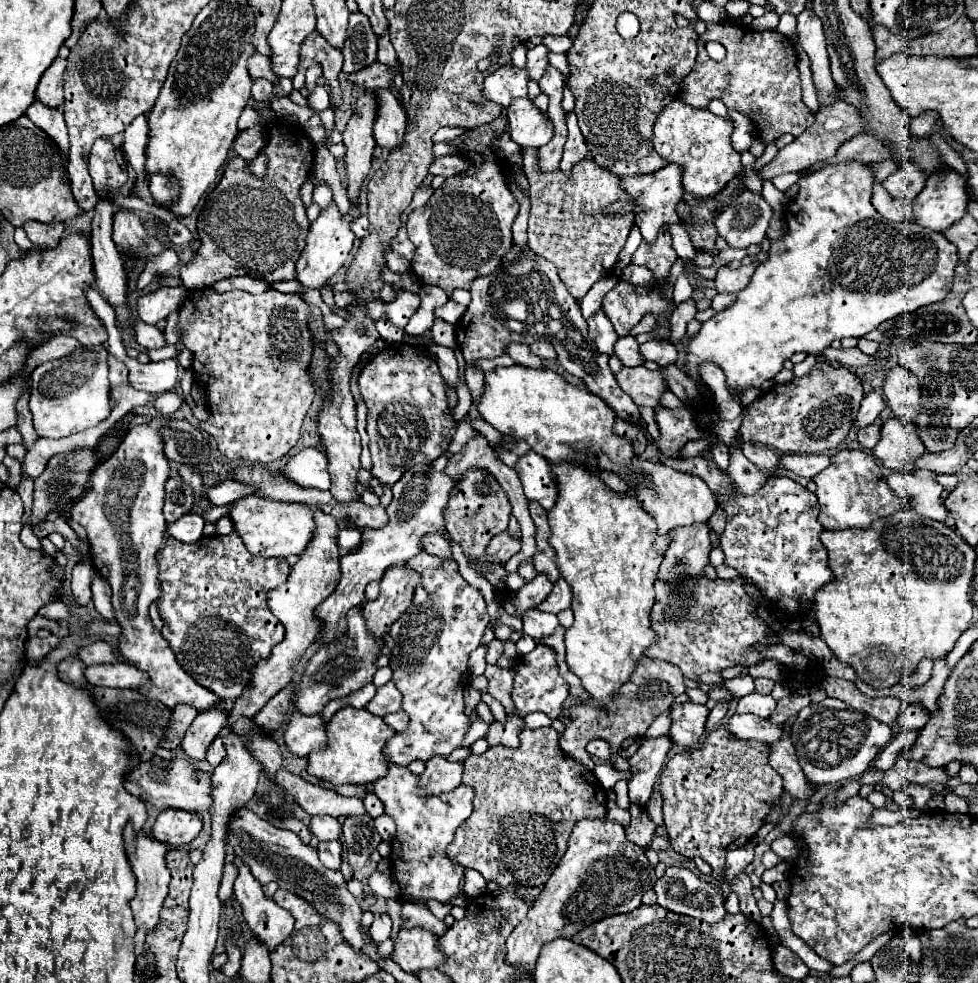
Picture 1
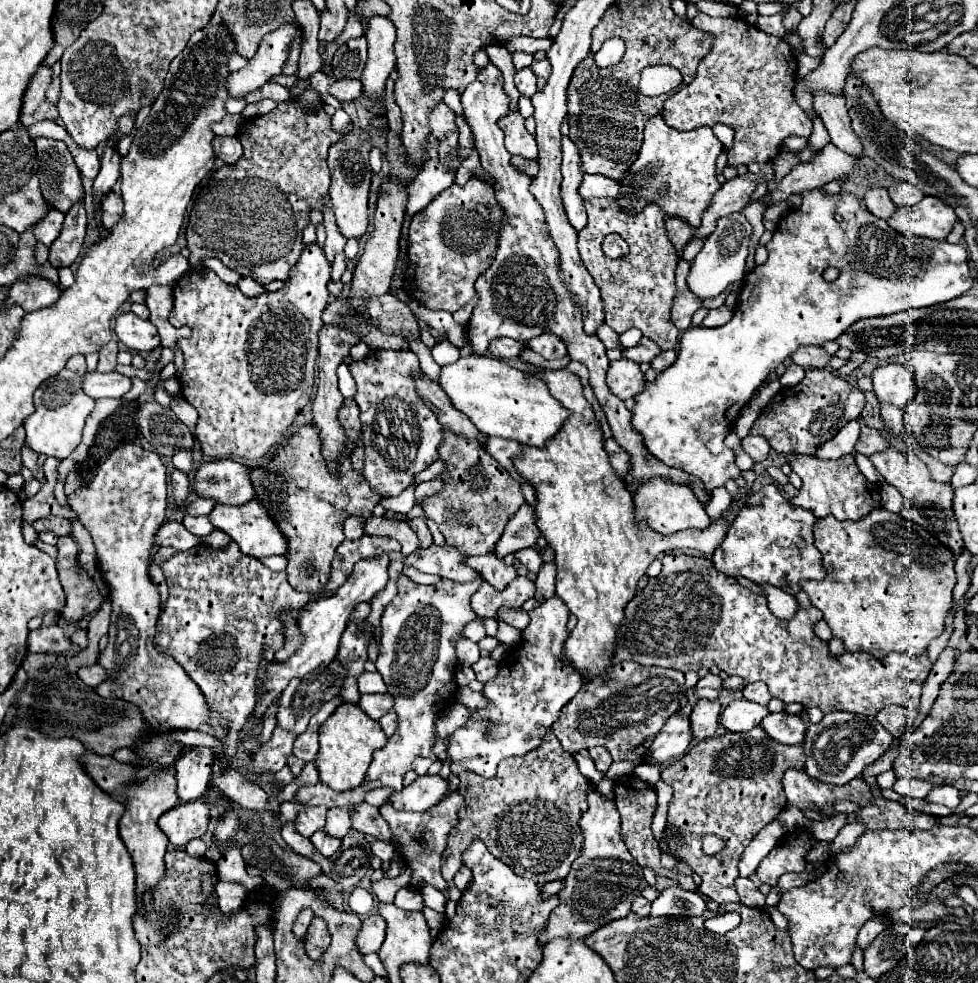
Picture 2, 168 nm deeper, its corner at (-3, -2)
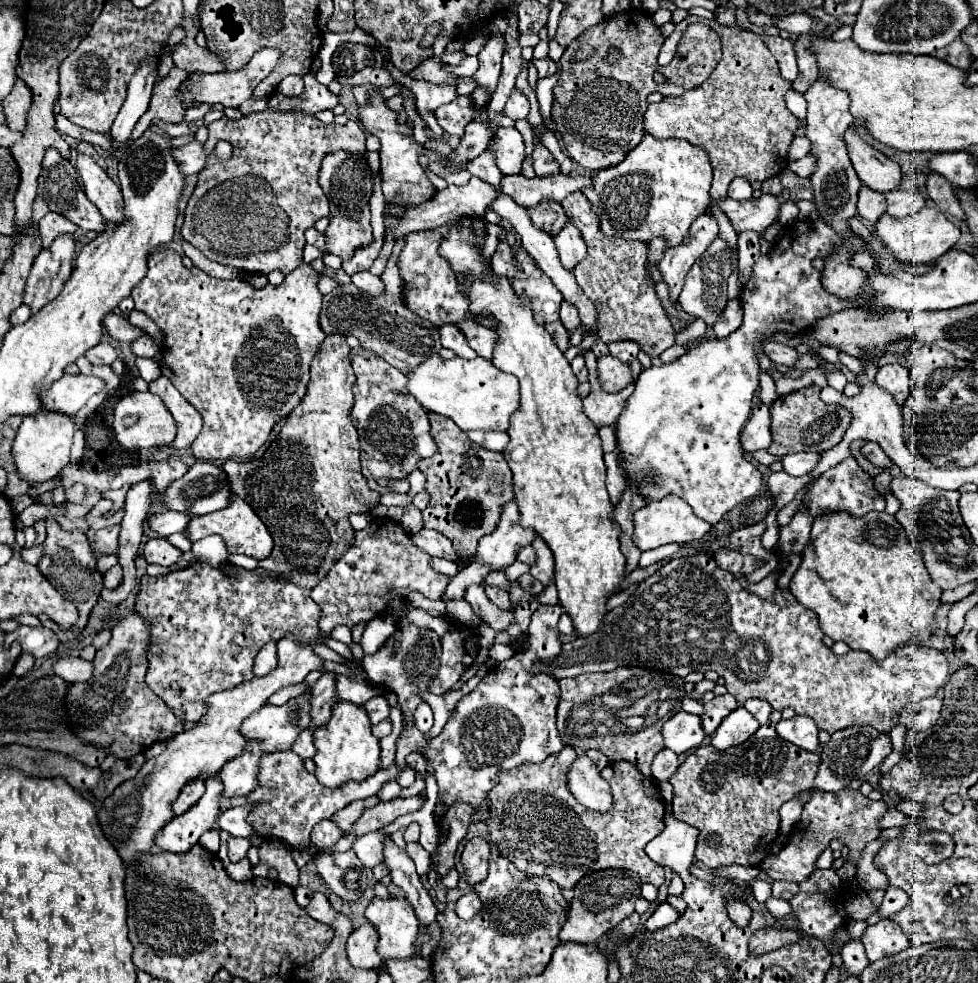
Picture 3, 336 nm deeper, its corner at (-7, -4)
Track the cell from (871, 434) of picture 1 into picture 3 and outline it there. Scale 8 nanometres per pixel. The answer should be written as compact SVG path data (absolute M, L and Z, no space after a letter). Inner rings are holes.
M866 443L862 449L860 449L860 453L872 463L872 465L876 465L876 467L890 467L892 465L892 461L890 461L890 457L876 445L876 443Z

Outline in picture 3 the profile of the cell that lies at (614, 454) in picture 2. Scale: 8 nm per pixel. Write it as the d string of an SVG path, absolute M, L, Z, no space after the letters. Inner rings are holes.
M612 451L612 453L606 453L604 455L604 463L608 467L608 477L606 477L606 485L608 485L608 493L610 493L610 499L612 503L618 501L618 497L622 495L622 489L624 489L624 473L622 473L622 465L620 465L620 459L618 459L618 453Z

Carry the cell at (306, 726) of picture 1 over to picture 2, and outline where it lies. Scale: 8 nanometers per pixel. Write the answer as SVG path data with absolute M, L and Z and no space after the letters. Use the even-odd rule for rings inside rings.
M276 727L272 737L266 743L262 743L262 747L258 749L258 755L252 757L250 771L256 775L264 775L264 773L278 773L280 769L284 769L286 755L292 753L294 739L296 735Z

